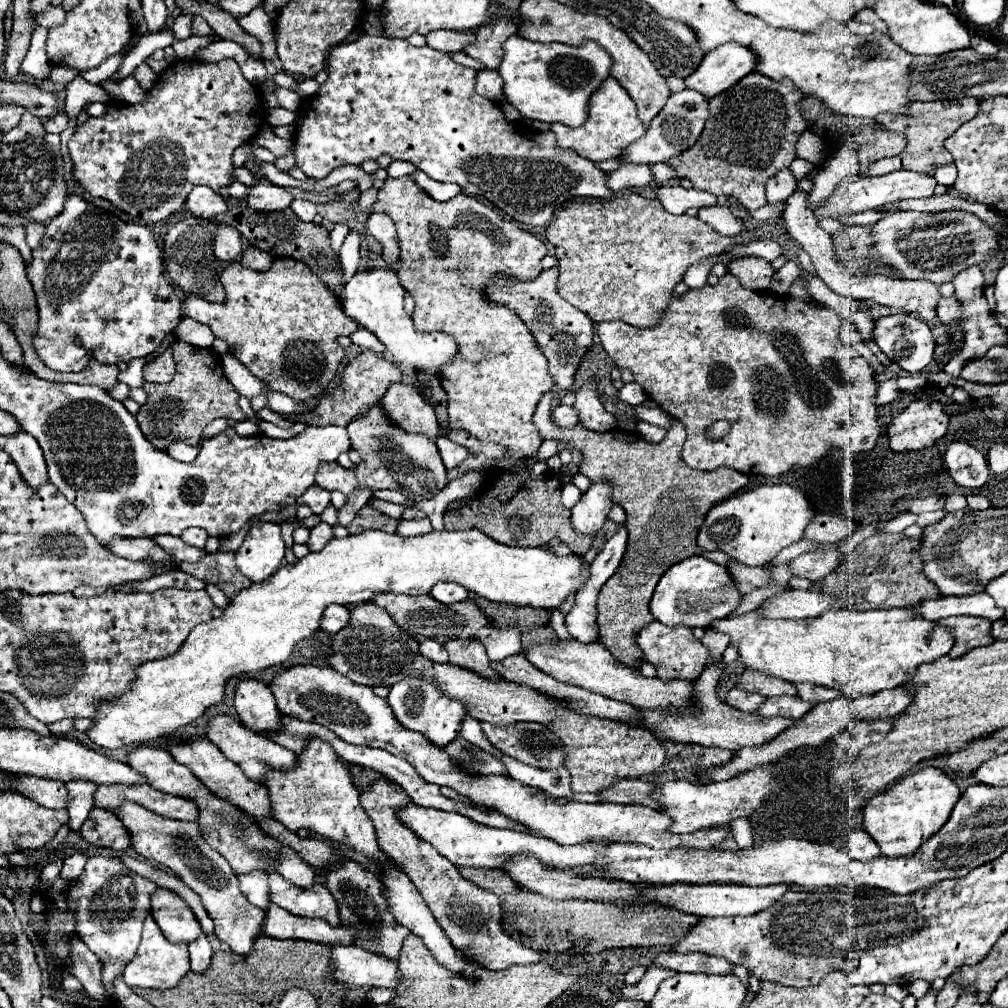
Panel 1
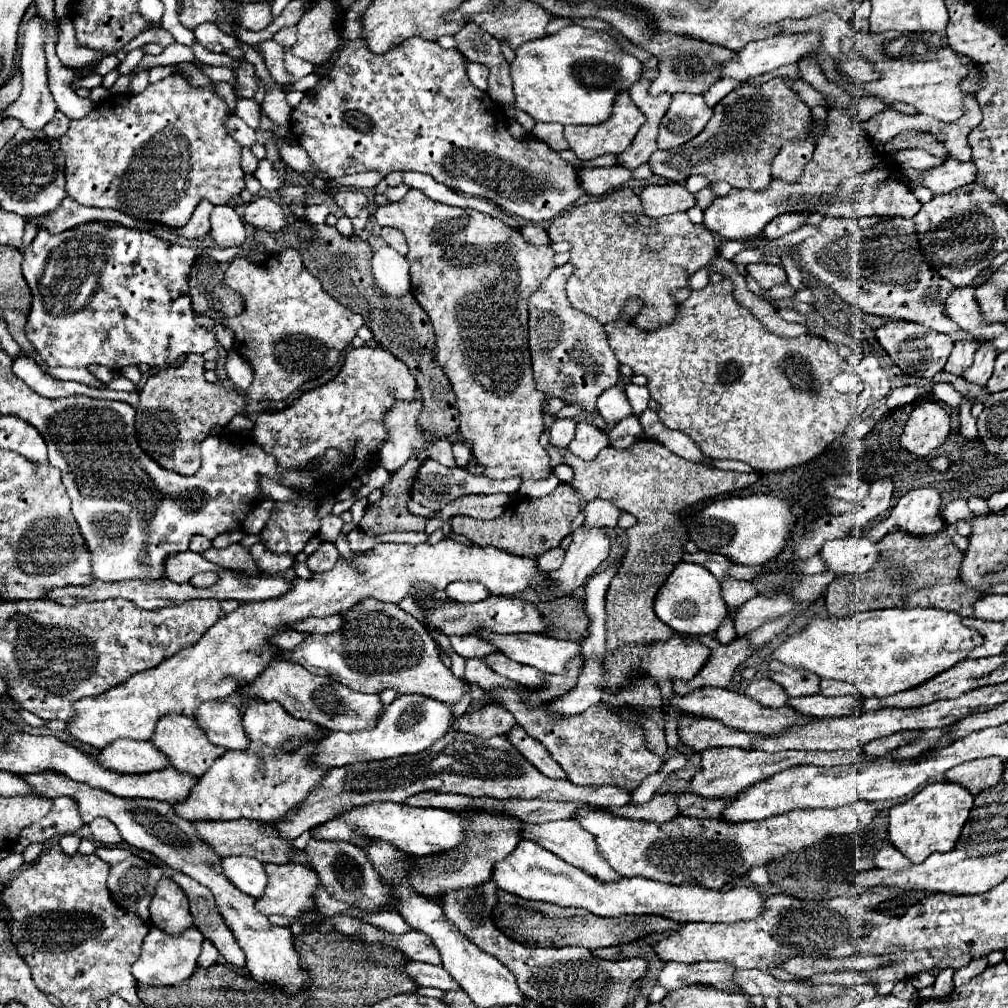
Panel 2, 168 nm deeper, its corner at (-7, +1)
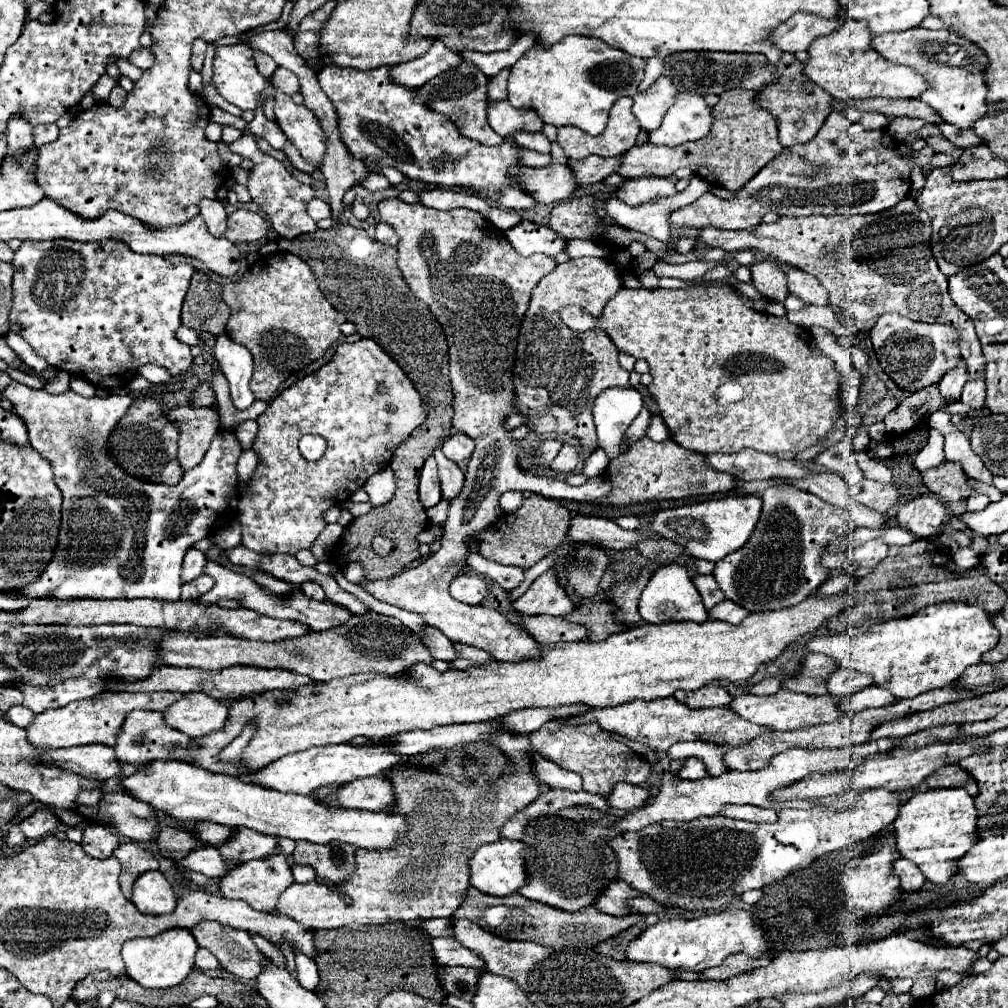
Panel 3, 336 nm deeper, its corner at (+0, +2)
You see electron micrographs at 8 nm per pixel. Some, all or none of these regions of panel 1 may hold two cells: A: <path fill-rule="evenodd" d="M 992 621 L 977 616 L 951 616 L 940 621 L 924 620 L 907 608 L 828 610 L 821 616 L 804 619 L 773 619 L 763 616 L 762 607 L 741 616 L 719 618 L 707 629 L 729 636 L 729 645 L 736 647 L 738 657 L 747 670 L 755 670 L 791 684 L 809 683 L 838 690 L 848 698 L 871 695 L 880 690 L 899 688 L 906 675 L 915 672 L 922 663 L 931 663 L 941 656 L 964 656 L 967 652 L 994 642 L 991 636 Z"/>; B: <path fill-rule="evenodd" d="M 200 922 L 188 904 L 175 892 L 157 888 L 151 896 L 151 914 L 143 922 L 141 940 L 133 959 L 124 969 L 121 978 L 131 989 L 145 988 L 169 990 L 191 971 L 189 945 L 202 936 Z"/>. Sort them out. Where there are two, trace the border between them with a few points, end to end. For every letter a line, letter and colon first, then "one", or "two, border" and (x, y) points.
A: two, border (935, 622), (942, 624), (953, 637), (954, 643), (947, 652), (947, 655)
B: two, border (151, 912), (151, 916), (160, 931), (170, 942), (186, 943), (188, 945)

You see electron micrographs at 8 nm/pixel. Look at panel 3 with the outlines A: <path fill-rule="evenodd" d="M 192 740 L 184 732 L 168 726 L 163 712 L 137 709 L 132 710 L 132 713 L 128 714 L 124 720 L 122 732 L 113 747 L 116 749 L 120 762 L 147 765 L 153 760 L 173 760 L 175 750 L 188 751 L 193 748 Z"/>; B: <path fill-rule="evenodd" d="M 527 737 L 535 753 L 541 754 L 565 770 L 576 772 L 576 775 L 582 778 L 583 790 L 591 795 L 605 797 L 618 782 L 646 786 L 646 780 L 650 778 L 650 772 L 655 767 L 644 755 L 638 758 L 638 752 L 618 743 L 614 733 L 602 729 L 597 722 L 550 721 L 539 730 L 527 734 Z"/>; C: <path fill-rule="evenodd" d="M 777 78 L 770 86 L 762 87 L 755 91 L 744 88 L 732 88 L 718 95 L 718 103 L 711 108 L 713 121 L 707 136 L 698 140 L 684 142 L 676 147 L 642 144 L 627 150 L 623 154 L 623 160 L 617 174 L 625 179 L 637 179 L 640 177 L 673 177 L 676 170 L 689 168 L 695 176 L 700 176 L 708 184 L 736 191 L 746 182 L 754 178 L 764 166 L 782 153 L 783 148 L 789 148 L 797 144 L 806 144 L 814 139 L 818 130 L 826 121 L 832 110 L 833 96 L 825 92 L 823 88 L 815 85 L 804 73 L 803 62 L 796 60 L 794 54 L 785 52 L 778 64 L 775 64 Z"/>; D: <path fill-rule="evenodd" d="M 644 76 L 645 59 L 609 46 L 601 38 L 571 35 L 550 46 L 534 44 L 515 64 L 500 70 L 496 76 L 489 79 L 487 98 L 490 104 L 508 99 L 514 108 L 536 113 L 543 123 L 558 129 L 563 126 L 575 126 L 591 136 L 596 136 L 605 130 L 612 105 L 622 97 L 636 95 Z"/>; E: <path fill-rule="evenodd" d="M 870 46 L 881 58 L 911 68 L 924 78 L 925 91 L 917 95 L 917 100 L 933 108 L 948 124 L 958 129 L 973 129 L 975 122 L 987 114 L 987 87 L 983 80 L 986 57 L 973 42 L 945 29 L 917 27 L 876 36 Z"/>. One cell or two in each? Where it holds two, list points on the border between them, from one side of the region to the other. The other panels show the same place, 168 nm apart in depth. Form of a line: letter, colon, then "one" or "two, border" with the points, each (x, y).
A: one
B: one
C: two, border (757, 91), (758, 102), (777, 121), (778, 141), (783, 147)
D: two, border (511, 67), (506, 80), (507, 98)
E: one

